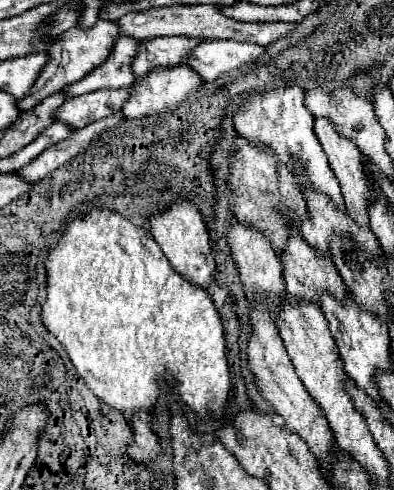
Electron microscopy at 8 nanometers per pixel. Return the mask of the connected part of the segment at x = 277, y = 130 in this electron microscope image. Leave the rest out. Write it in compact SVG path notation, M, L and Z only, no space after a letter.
M286 86L286 88L276 88L272 92L254 94L236 108L232 118L234 118L234 126L240 134L250 138L250 142L254 142L254 144L264 144L264 146L274 148L274 152L280 156L280 160L284 164L290 164L290 156L300 158L306 168L306 180L310 182L310 186L316 188L318 192L330 196L334 200L334 204L342 212L346 212L338 180L334 178L334 174L328 166L326 154L316 140L314 116L304 106L304 90L300 86Z

